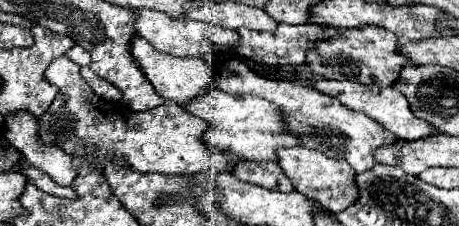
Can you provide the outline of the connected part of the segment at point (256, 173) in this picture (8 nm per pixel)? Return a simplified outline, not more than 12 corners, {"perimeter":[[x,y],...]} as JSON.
{"perimeter":[[238,162],[234,176],[262,188],[292,192],[278,162]]}

